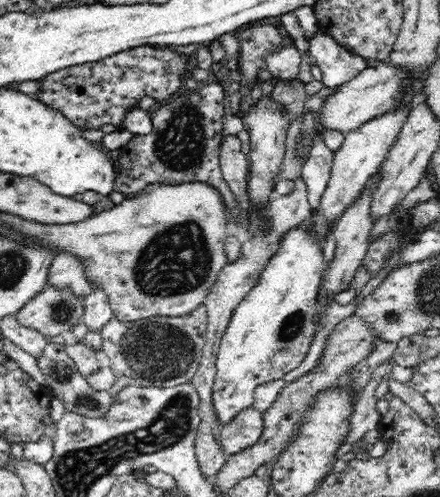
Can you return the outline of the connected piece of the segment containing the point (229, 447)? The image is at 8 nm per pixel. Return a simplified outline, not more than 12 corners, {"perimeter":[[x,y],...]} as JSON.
{"perimeter":[[249,407],[222,426],[227,456],[253,446],[264,429],[262,413]]}

